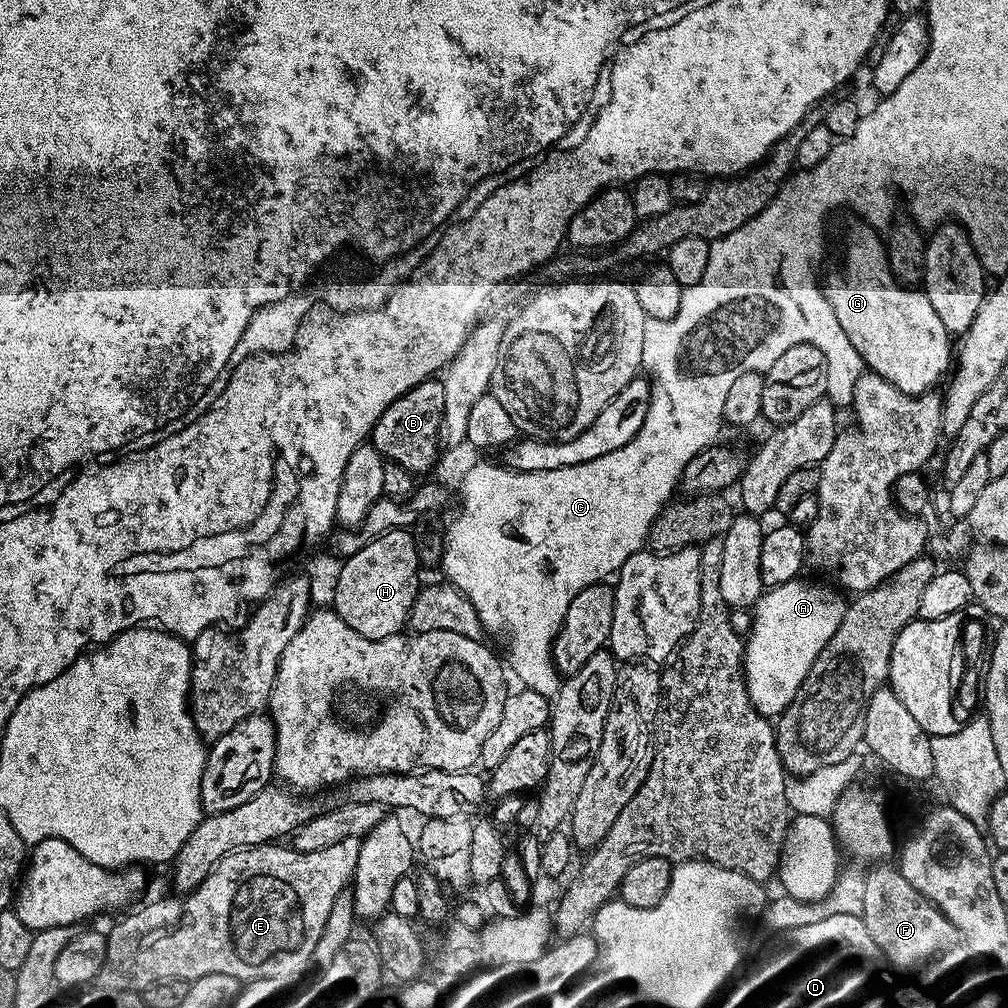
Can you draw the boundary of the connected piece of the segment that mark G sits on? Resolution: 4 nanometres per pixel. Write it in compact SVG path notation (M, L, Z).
M875 231L856 232L848 244L844 273L823 285L824 297L858 350L865 369L877 372L886 382L898 386L907 396L933 391L940 379L949 375L954 360L954 344L946 326L930 306L930 298L919 287L905 287L896 280L888 265L885 241Z

